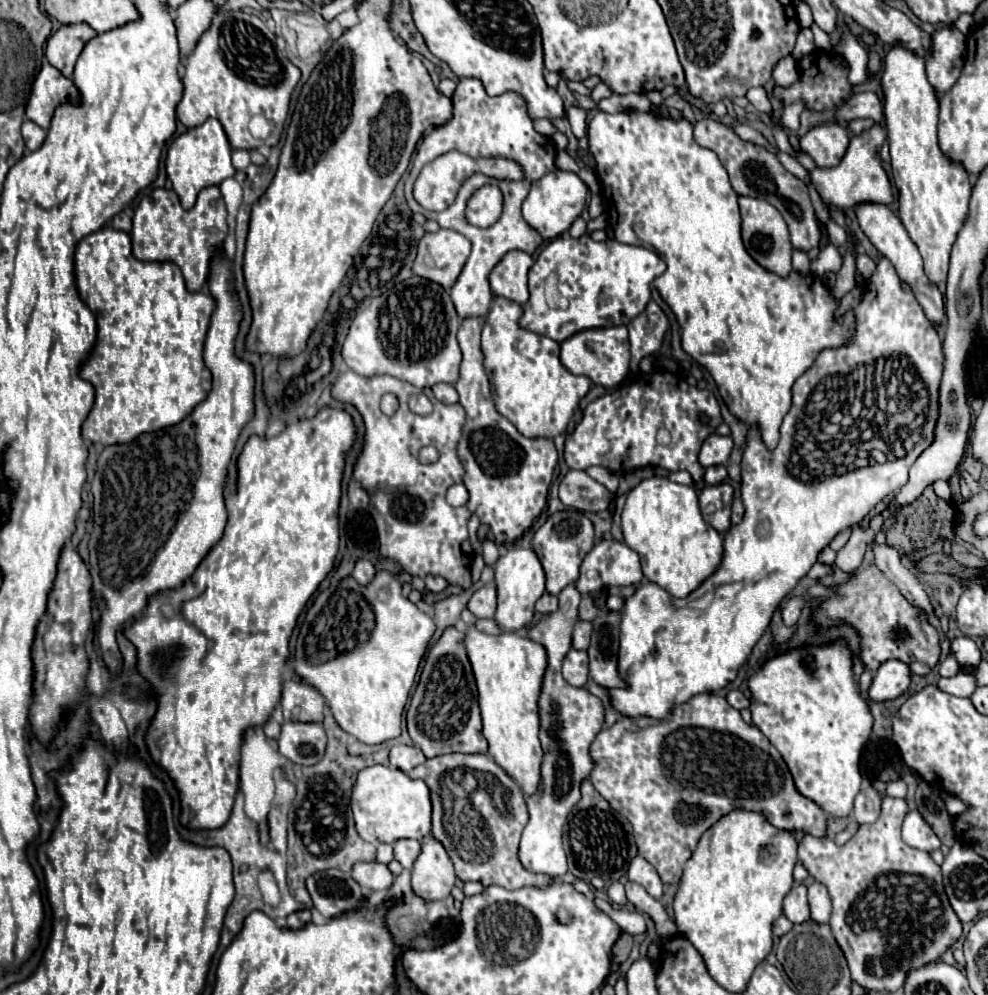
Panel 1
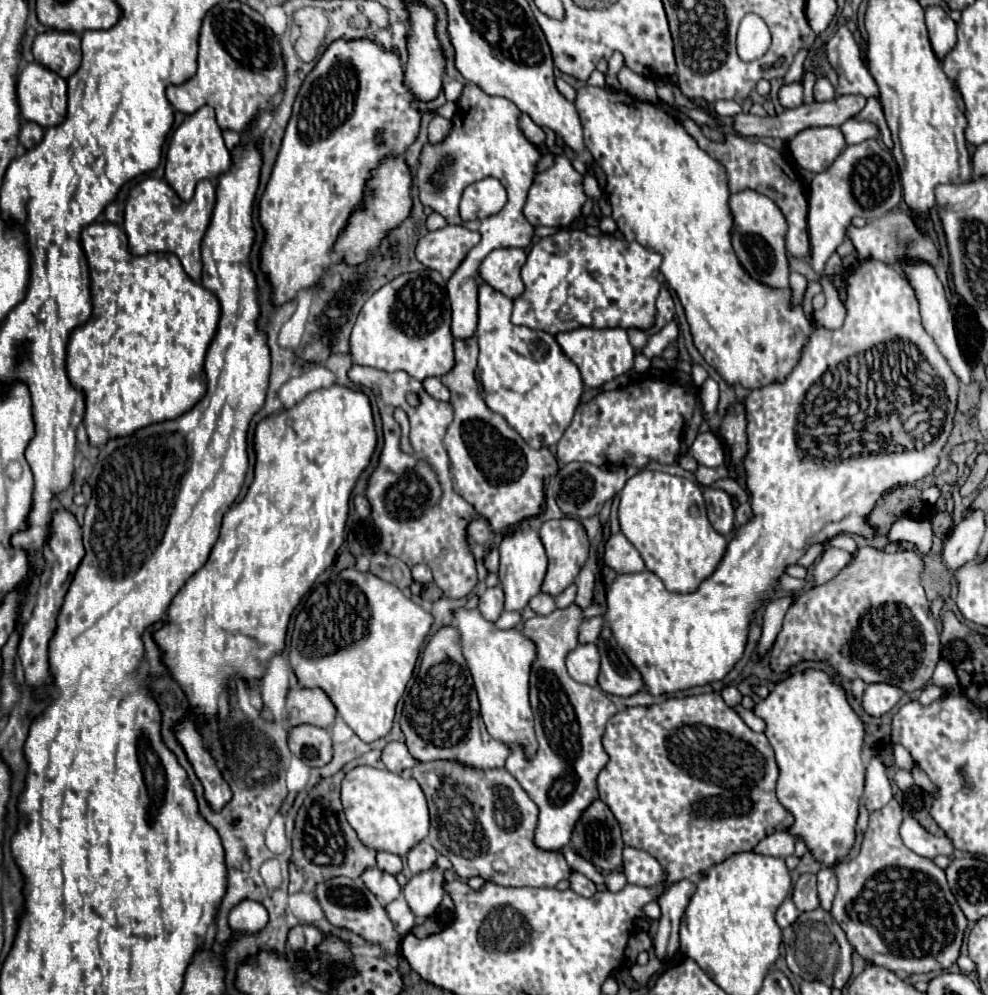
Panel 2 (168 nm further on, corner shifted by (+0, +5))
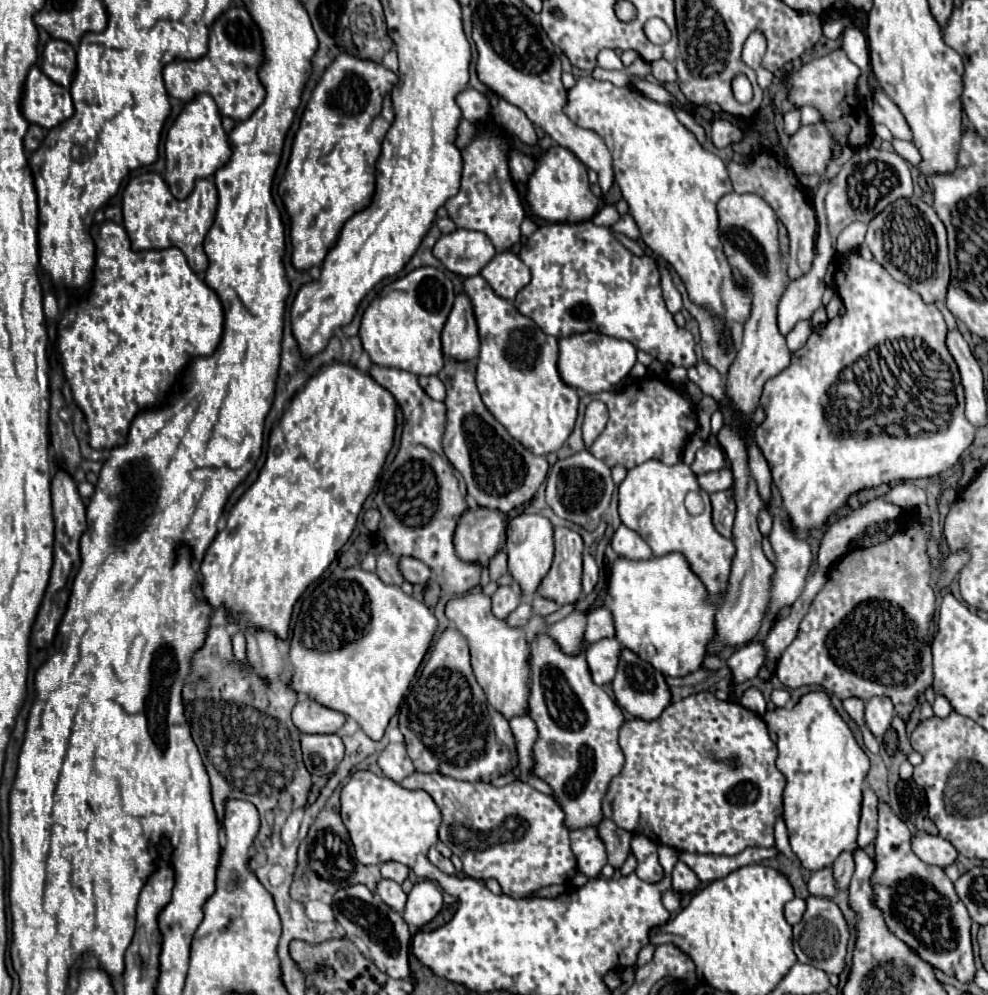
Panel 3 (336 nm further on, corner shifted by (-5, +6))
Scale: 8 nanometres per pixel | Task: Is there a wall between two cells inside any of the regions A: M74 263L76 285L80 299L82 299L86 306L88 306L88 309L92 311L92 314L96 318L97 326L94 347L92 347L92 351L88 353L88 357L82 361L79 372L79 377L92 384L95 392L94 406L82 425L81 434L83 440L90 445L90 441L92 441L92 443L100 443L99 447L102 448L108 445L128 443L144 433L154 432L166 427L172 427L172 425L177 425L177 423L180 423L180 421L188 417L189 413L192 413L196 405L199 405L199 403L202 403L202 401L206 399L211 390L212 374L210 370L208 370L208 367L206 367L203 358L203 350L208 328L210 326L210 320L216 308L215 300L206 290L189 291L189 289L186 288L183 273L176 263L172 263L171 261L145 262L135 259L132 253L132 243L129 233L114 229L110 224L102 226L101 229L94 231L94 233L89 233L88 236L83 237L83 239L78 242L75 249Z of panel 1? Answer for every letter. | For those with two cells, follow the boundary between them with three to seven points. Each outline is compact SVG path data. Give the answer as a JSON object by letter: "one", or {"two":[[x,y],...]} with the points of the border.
{"A":"one"}

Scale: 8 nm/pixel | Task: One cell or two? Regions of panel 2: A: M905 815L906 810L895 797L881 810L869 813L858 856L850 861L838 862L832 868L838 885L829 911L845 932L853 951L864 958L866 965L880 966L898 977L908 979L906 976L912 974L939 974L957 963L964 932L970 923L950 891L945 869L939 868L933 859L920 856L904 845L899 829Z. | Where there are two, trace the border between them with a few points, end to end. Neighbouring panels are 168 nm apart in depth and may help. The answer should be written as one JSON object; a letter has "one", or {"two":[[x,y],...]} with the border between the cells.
{"A":"one"}

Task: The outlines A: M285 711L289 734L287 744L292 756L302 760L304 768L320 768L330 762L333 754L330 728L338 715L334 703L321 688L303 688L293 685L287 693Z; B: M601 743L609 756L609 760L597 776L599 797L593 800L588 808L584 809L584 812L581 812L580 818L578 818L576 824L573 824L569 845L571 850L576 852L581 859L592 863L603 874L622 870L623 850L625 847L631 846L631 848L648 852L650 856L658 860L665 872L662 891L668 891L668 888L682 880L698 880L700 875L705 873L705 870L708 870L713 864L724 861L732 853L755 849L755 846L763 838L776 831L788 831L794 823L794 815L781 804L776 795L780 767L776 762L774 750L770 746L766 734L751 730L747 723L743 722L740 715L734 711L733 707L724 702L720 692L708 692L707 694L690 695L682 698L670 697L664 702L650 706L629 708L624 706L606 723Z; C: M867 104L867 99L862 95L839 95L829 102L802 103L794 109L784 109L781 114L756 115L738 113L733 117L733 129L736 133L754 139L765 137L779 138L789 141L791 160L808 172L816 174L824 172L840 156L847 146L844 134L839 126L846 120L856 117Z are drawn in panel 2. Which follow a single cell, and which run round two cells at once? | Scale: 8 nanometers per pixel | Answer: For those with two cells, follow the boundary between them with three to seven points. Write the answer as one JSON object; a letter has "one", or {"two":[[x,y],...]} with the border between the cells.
{"A":{"two":[[290,727],[300,723],[309,723],[329,729]]},"B":{"two":[[599,796],[617,819],[625,846]]},"C":{"two":[[838,127],[834,125],[806,127],[798,131],[789,141]]}}

